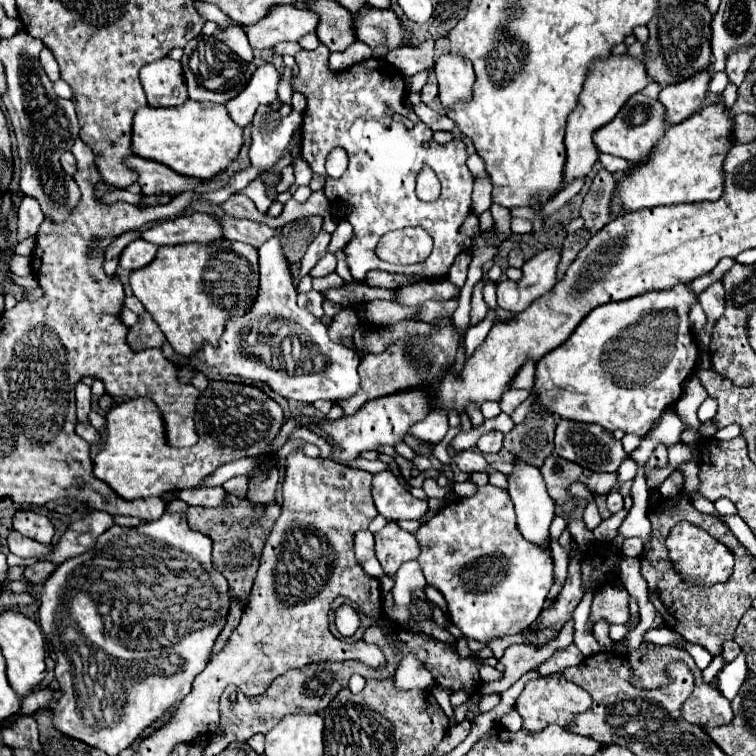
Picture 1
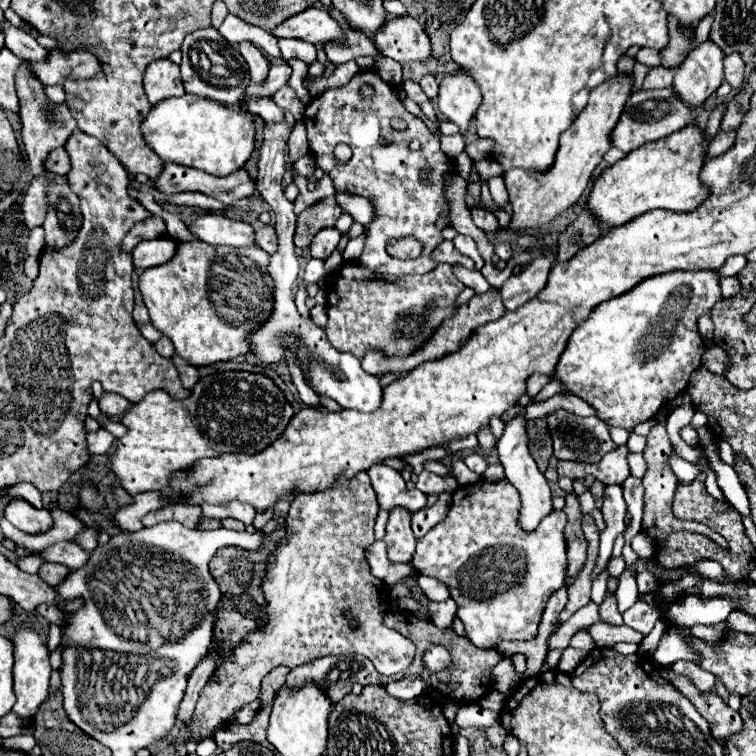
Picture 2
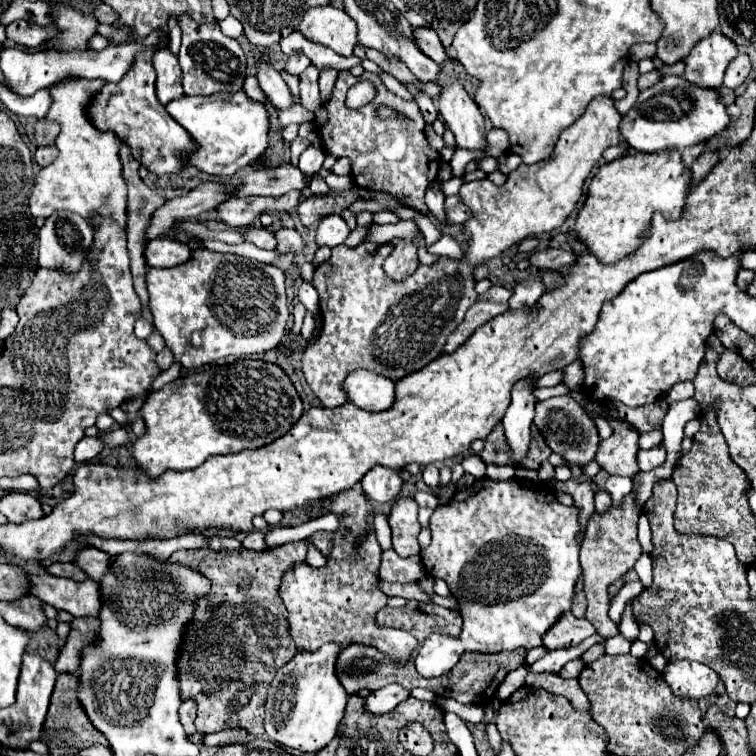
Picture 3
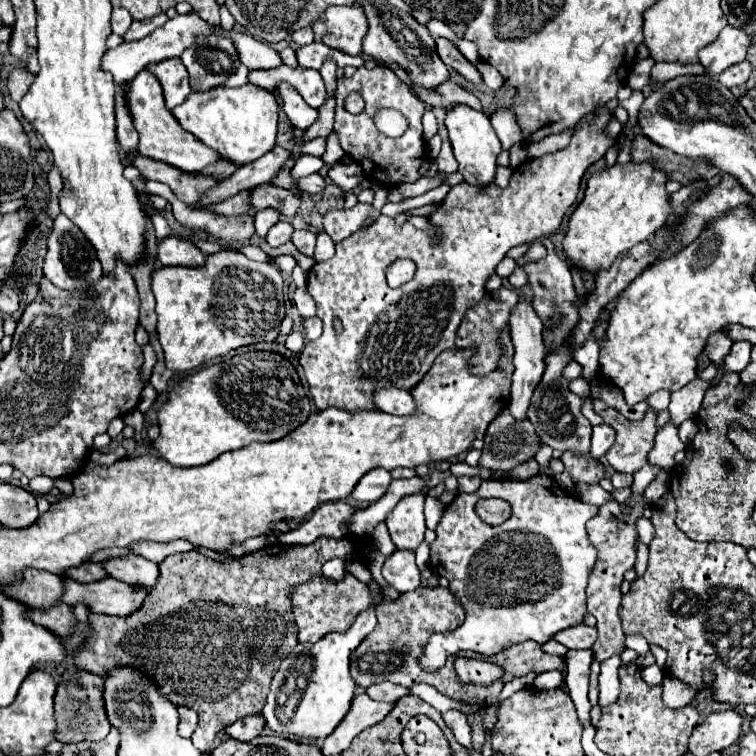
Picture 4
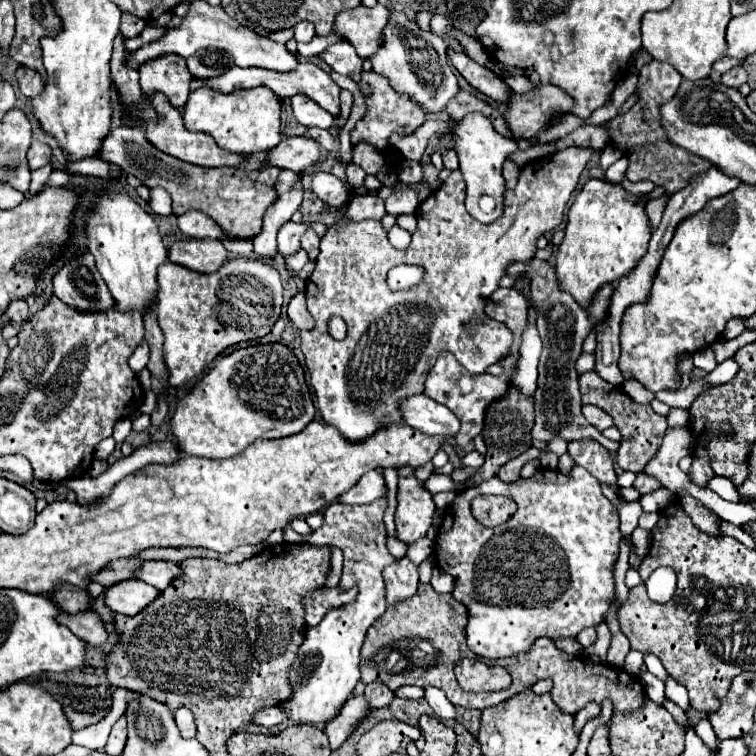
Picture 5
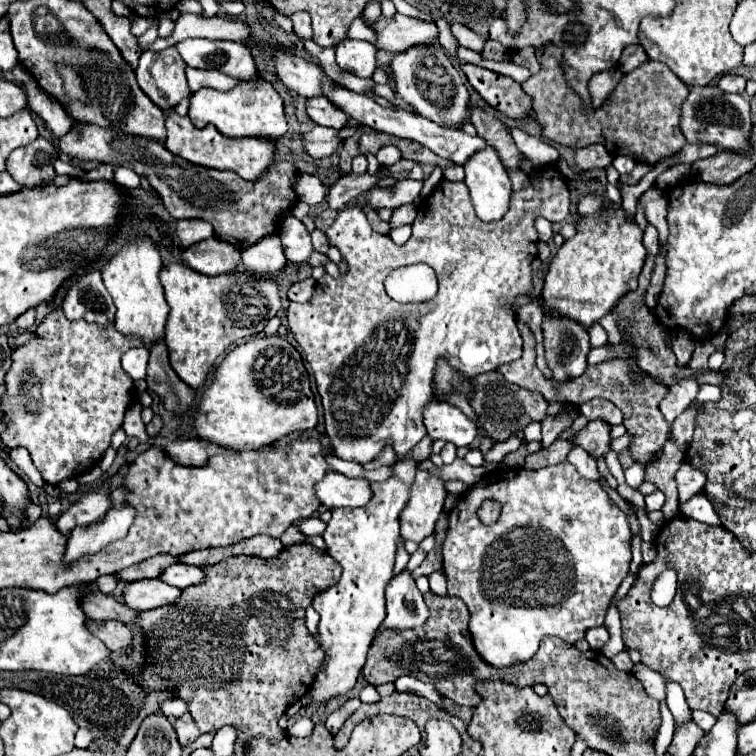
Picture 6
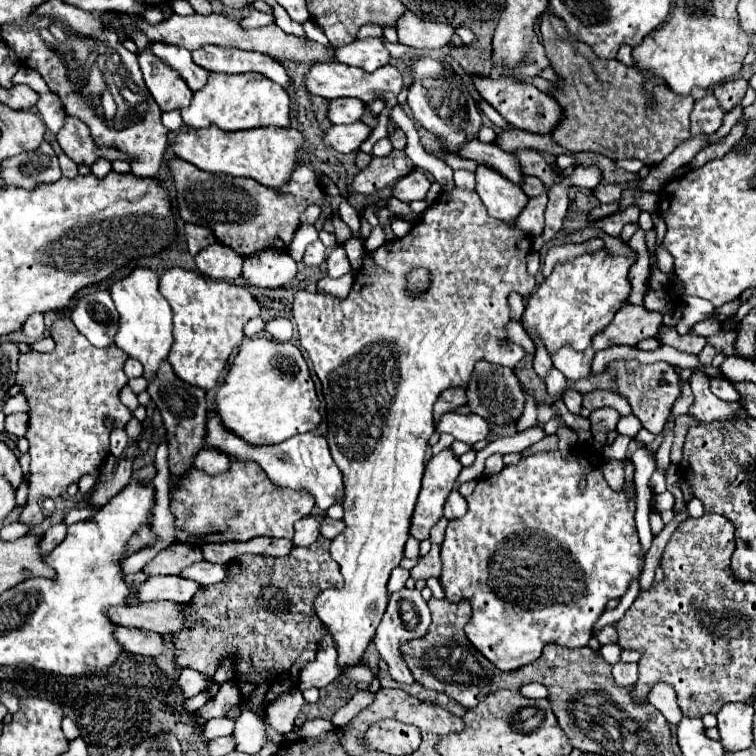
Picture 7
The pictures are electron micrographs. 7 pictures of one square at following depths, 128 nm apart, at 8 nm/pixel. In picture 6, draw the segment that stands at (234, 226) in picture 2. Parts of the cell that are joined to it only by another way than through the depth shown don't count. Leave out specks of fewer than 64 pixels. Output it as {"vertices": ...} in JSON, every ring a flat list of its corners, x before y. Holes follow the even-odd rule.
{"vertices":[[290,216,290,218,286,218,282,222,280,238,282,238,282,248,284,248,284,254,286,254,288,262,300,264,300,262,310,258,310,254,312,254,310,234,308,234,306,226,298,218],[284,224,288,224,286,230,284,230]]}

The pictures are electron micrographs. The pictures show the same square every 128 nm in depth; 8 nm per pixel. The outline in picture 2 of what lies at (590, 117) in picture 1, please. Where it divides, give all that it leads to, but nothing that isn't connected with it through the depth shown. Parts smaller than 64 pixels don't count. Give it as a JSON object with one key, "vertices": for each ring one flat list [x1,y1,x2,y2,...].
{"vertices":[[618,72,618,76,614,76,612,80,606,80,600,86,592,88,586,108,576,116,570,128,562,132,556,162,548,172,540,174,540,172,524,172,522,168,512,168,504,174,510,204,514,208,508,230,524,232,526,228,536,228,540,224,550,222,554,216,576,204,576,200,586,190,594,168,600,164,602,156,612,148,608,136,616,126,628,96,632,94,632,86,634,78]]}

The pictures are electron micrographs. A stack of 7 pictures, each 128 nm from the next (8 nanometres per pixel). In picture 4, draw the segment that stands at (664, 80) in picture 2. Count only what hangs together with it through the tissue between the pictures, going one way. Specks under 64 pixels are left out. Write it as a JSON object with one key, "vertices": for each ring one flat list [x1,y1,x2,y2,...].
{"vertices":[[634,90,632,92,632,96,628,98,628,100,624,100,624,102,620,102,624,108,626,108,629,119,626,124,627,129,633,129,637,124,637,116,640,110,640,104,642,104,642,100,644,100,644,96,642,96,642,92,640,90]]}

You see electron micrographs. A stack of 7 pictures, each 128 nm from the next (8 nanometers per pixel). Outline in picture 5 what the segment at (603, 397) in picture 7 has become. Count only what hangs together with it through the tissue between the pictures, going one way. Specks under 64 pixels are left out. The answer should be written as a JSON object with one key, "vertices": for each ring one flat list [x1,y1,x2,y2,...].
{"vertices":[[582,406,582,414,584,414,586,420,588,420,592,426,596,426,598,430,604,430,604,428,612,426,612,418,610,418,604,410,600,410,600,408,596,408,596,406]]}

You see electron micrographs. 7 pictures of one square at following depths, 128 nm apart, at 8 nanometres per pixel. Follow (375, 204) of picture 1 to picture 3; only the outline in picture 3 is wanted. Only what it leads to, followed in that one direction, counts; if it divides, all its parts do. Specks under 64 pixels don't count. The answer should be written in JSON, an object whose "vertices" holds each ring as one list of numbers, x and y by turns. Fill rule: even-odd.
{"vertices":[[340,72,332,98,324,104,328,118,324,124,318,126,318,136,322,138,324,152,332,154,334,158,346,156,352,162,352,178,354,184,372,192,386,192,400,200,406,208,412,208,420,214,428,214,428,206,424,204,424,194,428,186,436,180,440,158,430,148,426,136,424,136,424,118,420,114,418,104,406,102,384,86,380,76,374,76,370,72,364,72,362,80,370,80,376,84,376,98,368,102,362,108,346,108,346,92,352,84,360,82,360,78,354,78,350,72],[380,106,388,106,396,110,402,118,380,118,376,112],[392,238,390,244,392,244,392,252,384,260,382,268,390,278,404,280,406,276,414,274,414,270,420,264,418,246,414,242,410,242,410,240,404,240,404,238]]}

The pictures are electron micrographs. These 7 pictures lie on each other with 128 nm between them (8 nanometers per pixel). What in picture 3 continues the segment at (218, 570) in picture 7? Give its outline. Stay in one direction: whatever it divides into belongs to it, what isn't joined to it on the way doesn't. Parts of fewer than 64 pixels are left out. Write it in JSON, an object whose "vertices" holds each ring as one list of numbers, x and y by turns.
{"vertices":[[84,548,84,550,78,550,76,552,76,558,74,558,76,566,80,570,86,572,88,578,92,580,98,580,104,576,104,572,108,570,110,566,110,556,102,550,96,550,96,548]]}

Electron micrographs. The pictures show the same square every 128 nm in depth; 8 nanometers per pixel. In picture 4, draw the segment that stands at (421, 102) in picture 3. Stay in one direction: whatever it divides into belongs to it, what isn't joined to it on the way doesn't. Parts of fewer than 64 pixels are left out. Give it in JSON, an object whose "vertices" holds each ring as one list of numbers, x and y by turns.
{"vertices":[[426,110,422,116,422,126,424,126,424,138,430,140,436,132,438,132,438,124,436,124,436,116,432,110]]}

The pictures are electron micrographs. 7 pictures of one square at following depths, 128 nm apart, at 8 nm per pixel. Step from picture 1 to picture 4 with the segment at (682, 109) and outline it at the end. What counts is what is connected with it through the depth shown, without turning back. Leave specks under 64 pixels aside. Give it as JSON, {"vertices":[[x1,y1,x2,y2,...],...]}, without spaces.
{"vertices":[[726,26,712,44,704,46,698,52,700,64,704,66,708,76,718,76,728,66,738,64,746,58,748,44,750,44,750,36,746,32,740,32,740,28]]}

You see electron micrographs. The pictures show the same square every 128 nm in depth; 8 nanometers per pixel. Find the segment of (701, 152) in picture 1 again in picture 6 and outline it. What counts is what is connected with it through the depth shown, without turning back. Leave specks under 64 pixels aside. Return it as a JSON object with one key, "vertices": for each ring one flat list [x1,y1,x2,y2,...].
{"vertices":[[584,194,578,200,576,234,560,246,548,266,542,290,544,302,554,312,590,328,596,320,606,316,626,292,636,290,644,260,646,248,642,244,642,230,636,222,628,220,626,210,620,204,604,202,598,194]]}

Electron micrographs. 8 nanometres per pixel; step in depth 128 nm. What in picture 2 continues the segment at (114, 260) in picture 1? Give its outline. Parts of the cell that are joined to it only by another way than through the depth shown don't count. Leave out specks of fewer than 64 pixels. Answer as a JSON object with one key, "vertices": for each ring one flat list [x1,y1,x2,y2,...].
{"vertices":[[152,216,152,218,148,218,148,220,142,220,140,224,132,226,132,230,124,236,120,248,122,248,122,252,130,252,130,250,134,250,134,246,136,246,138,242,142,242,142,240,164,238,164,236,168,236,166,224,164,224,158,216]]}

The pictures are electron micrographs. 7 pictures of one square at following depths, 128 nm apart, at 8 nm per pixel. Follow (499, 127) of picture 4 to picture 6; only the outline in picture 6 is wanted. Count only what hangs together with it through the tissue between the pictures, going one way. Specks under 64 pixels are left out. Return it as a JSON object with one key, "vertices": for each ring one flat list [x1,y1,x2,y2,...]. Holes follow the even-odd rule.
{"vertices":[[528,47,524,50,513,52,511,56,512,62,516,65,525,67,533,75,537,74,541,68,535,54,534,47],[620,68,595,74,589,81,589,94,591,97,592,110,598,110,604,102,604,98,616,88,624,72]]}

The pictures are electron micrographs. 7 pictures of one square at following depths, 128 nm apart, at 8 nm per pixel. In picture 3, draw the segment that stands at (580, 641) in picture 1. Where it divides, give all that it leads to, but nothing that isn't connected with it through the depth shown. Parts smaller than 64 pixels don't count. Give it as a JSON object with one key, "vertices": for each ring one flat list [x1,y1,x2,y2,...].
{"vertices":[[610,476,606,480,604,490,612,498,612,506,622,506,624,498,632,492,632,480,630,478,620,478,620,476]]}

